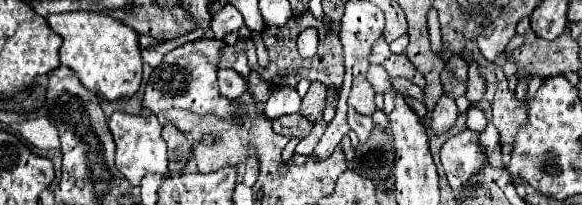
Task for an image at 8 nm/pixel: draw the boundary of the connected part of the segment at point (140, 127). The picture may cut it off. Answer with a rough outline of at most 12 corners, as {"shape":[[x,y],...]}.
{"shape":[[114,112],[116,168],[132,186],[166,172],[154,114]]}

